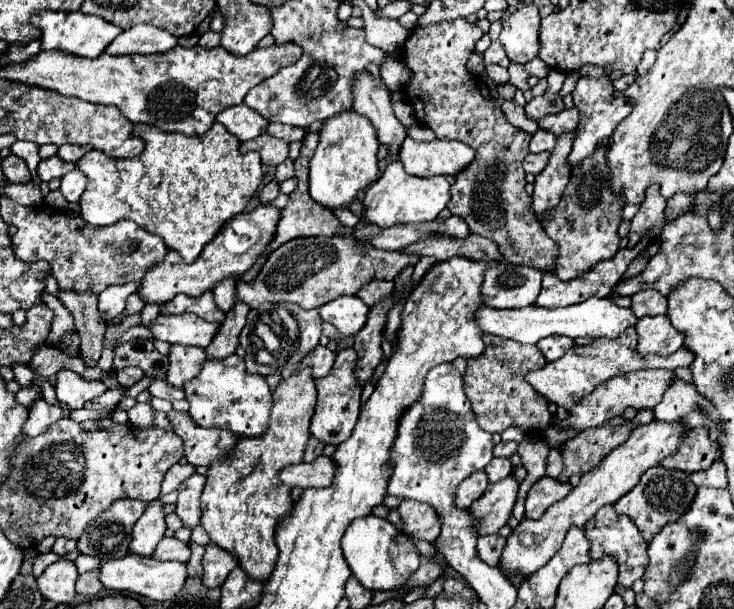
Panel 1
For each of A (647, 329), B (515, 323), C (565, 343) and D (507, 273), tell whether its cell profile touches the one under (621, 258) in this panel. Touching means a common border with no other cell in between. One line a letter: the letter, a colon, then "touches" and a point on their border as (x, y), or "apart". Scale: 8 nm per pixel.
A: apart
B: touches (570, 304)
C: apart
D: touches (540, 287)

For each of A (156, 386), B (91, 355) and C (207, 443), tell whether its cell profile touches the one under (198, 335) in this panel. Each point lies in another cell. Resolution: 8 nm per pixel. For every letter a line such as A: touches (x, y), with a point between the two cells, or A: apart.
A: apart
B: apart
C: apart

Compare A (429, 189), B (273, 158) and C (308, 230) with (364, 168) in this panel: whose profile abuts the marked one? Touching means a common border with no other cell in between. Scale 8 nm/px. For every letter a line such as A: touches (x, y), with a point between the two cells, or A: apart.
A: touches (373, 182)
B: apart
C: touches (308, 178)

